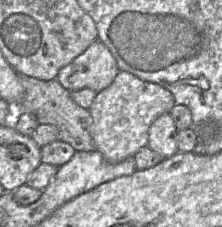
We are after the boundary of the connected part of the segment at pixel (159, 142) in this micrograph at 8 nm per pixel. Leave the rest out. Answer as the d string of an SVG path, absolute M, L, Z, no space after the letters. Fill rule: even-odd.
M170 113L162 114L149 128L147 145L163 158L171 157L178 152L178 132Z

